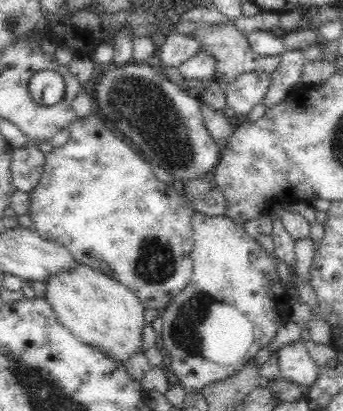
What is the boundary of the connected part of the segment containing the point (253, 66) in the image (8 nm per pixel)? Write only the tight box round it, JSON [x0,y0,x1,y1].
[191,22,280,85]

